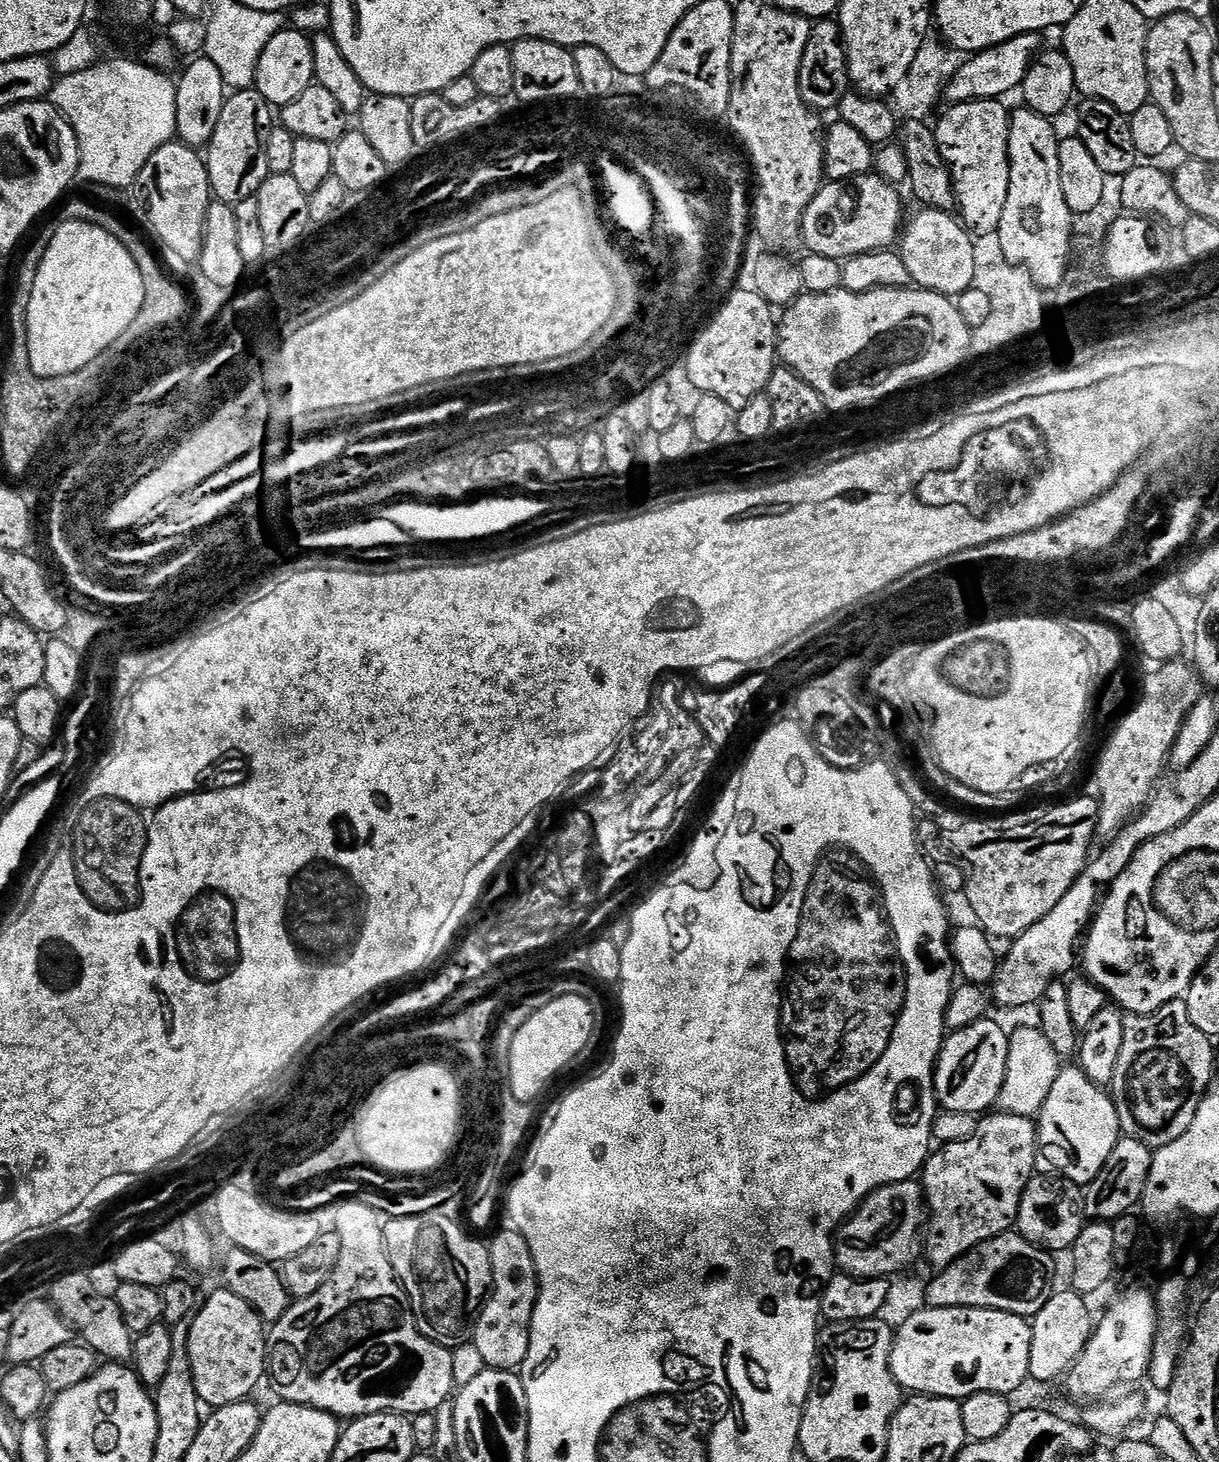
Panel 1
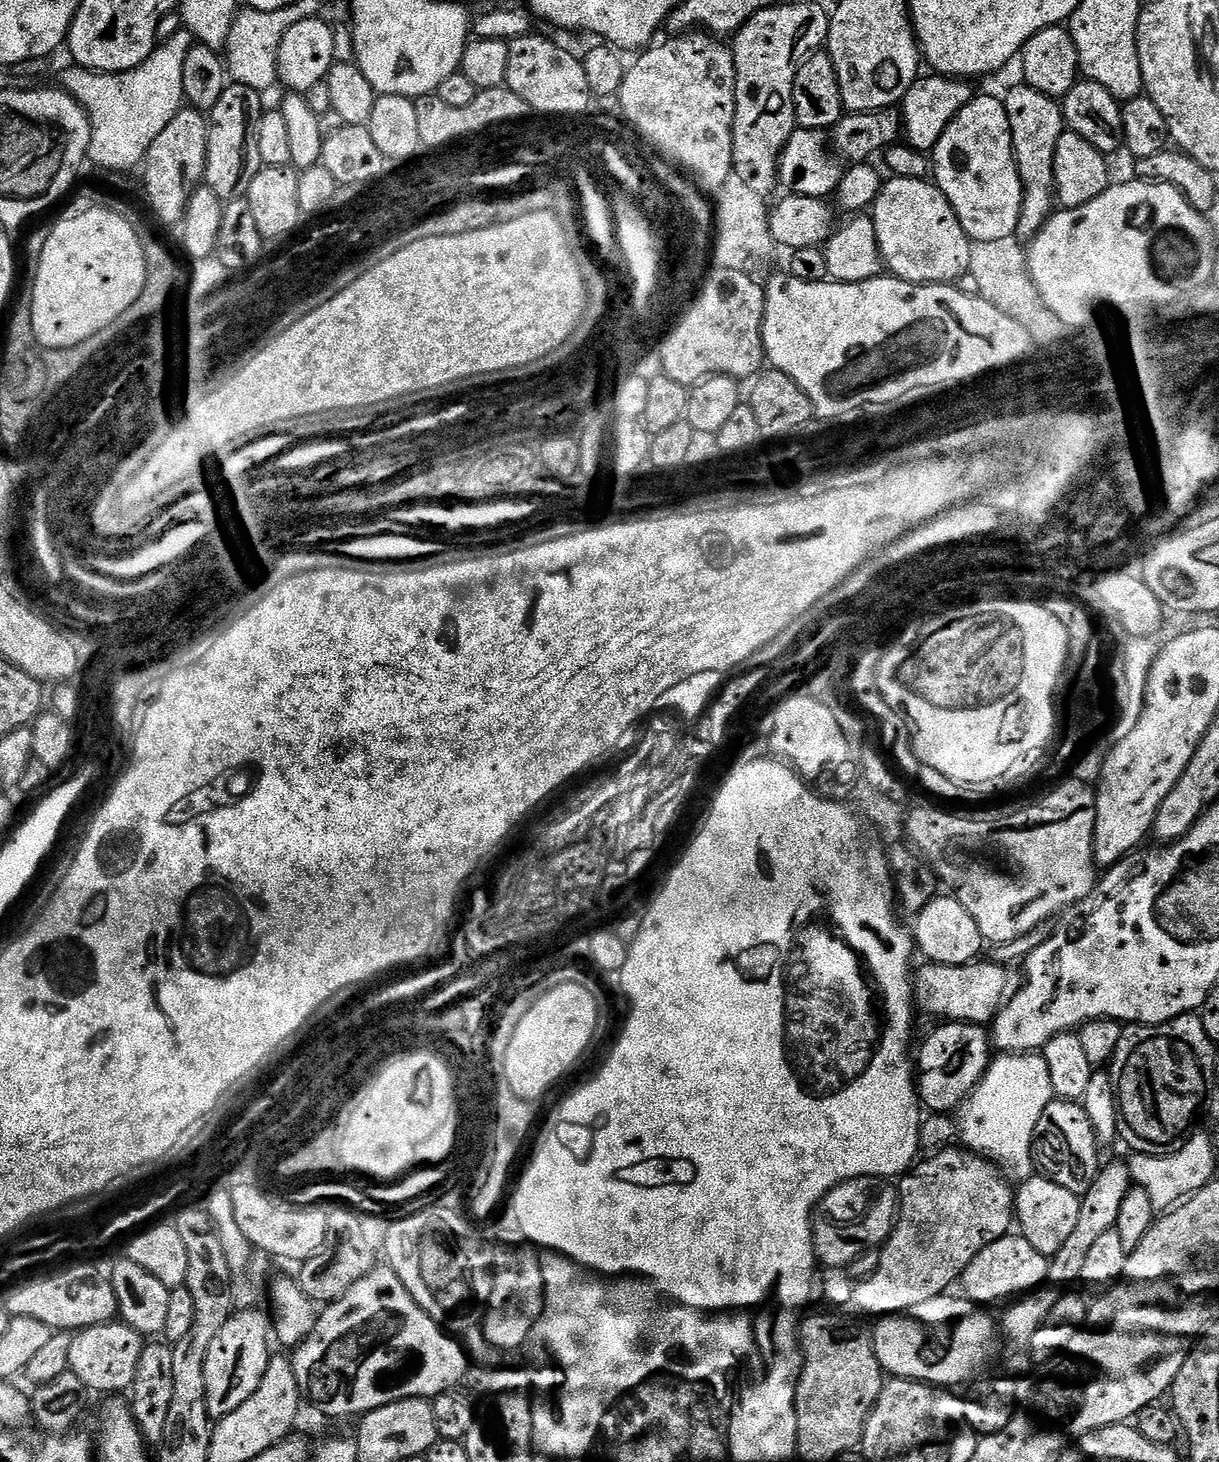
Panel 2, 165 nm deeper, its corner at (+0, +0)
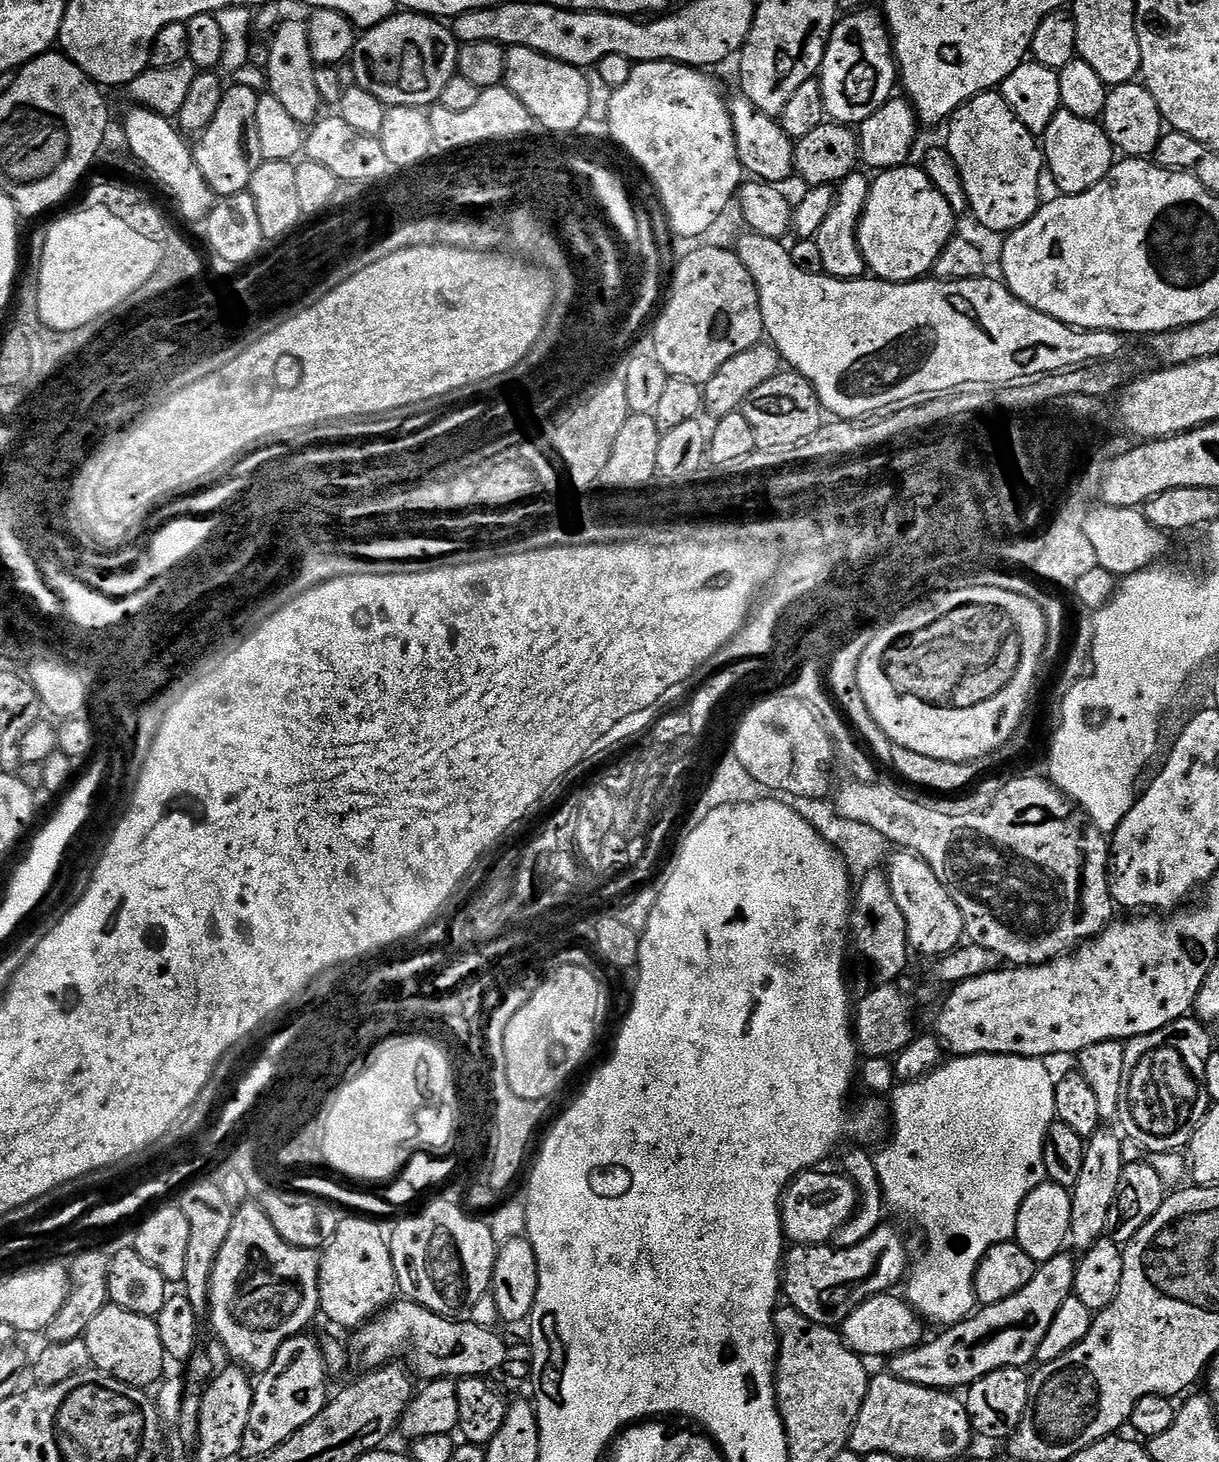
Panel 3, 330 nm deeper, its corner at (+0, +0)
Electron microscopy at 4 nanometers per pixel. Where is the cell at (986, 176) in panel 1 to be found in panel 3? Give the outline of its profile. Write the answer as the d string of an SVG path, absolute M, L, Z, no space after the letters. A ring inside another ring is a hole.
M999 91L979 92L970 98L947 121L948 141L946 147L958 174L962 176L962 186L966 186L968 212L982 226L1005 234L1022 227L1040 209L1040 175L1045 175L1044 153L1039 139L1010 110L1010 106L1000 97Z

